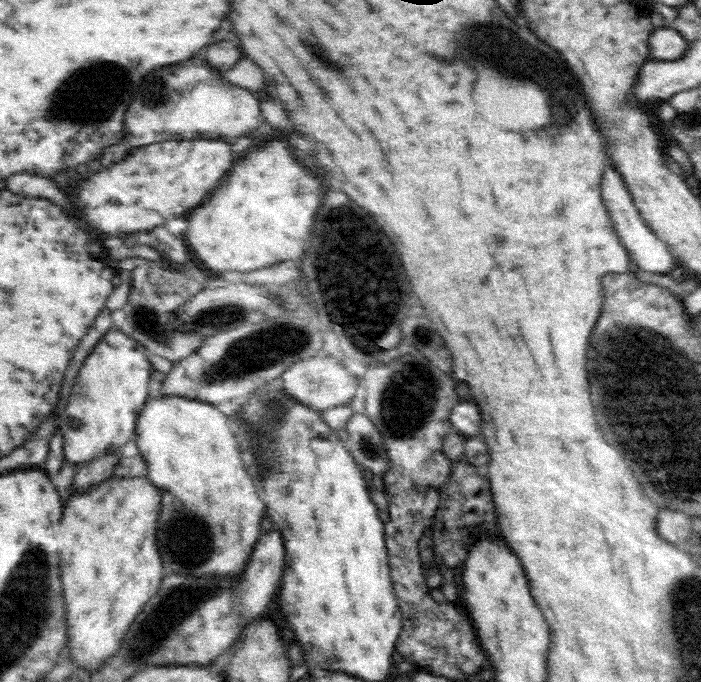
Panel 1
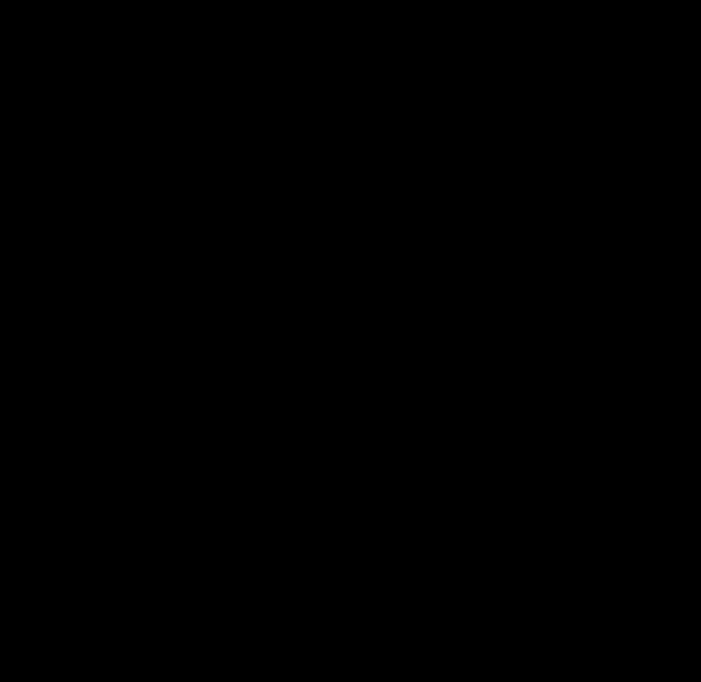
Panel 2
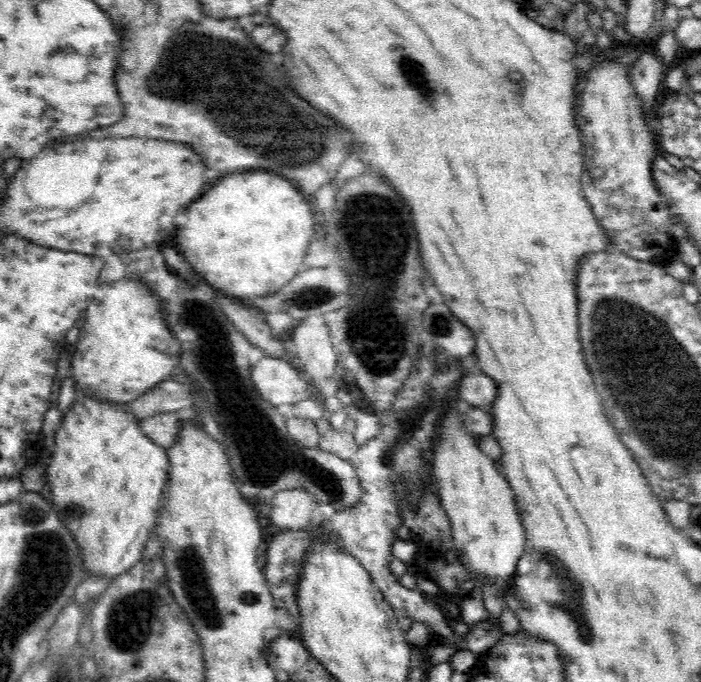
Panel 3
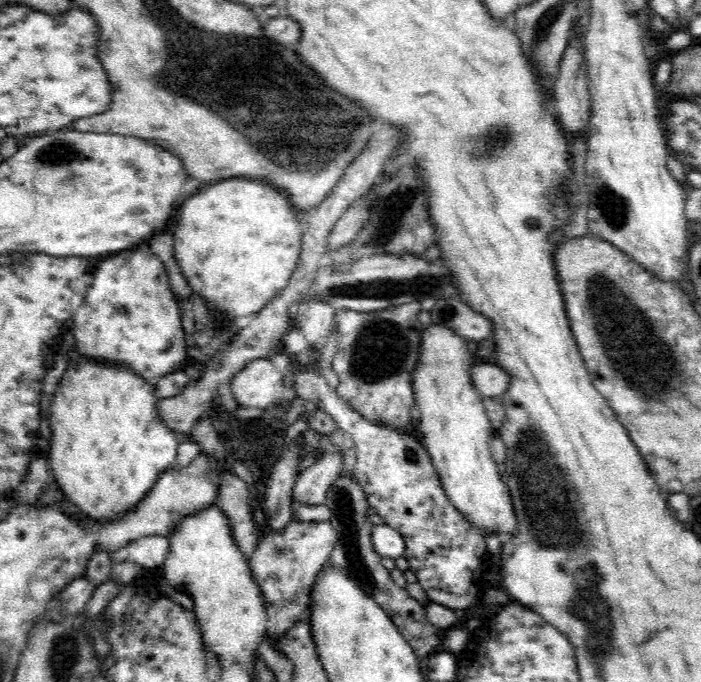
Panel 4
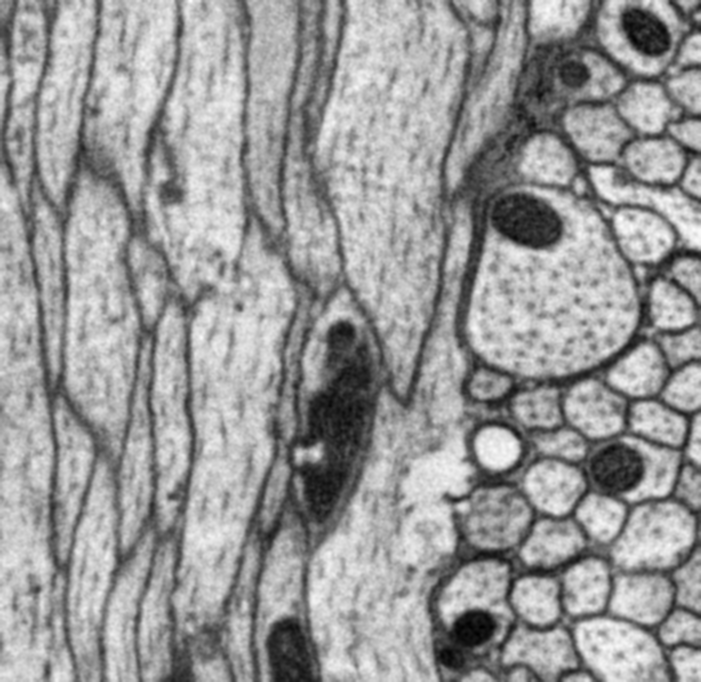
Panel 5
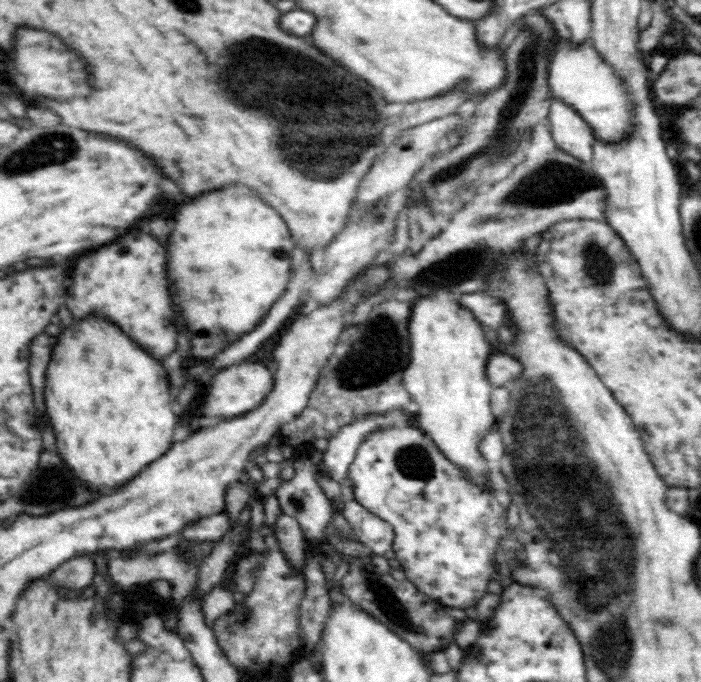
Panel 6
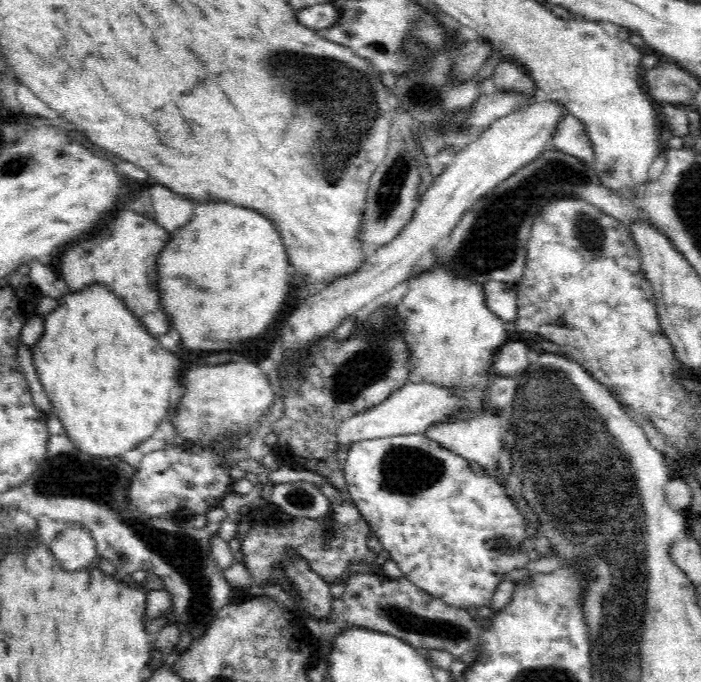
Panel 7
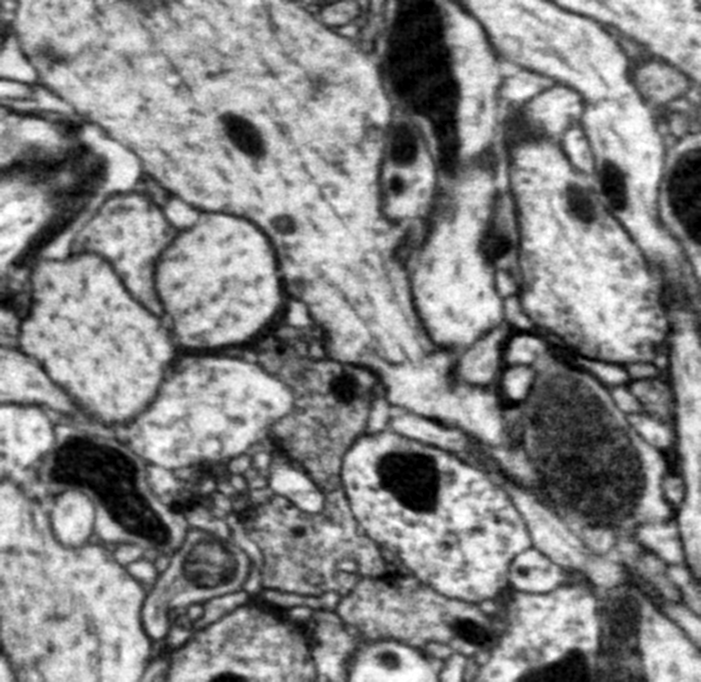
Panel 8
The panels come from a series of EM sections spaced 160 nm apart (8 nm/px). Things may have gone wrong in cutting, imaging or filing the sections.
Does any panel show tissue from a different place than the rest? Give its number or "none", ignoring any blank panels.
5

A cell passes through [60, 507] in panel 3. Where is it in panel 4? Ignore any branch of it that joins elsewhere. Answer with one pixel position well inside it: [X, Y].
[108, 448]

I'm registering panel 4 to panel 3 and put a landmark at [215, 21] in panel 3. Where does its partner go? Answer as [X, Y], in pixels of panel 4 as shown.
[215, 21]

